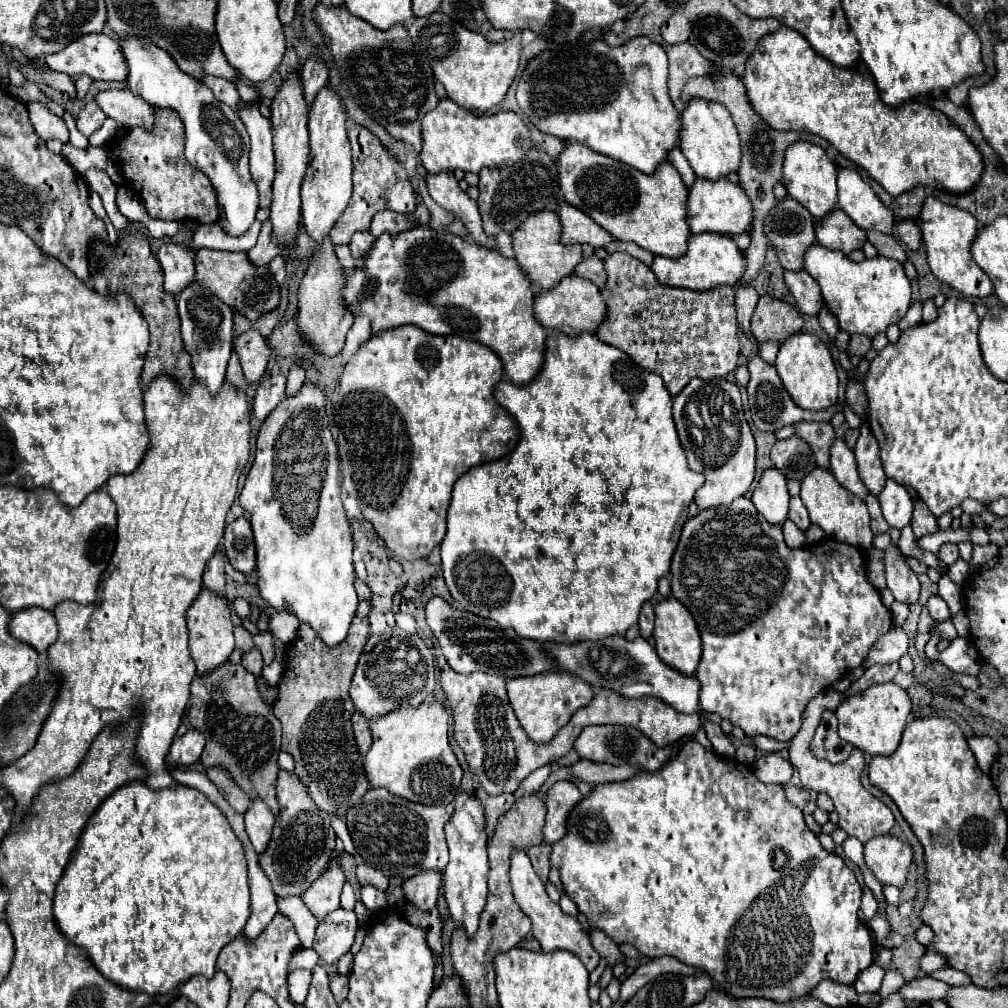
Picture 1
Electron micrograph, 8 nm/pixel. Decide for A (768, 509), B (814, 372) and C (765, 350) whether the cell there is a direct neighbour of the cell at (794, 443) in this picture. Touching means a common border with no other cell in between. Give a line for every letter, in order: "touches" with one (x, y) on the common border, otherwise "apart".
A: touches (780, 471)
B: apart
C: apart

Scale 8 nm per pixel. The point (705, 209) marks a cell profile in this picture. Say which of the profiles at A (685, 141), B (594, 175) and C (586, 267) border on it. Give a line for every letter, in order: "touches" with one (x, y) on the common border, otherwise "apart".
A: touches (710, 179)
B: touches (685, 211)
C: apart

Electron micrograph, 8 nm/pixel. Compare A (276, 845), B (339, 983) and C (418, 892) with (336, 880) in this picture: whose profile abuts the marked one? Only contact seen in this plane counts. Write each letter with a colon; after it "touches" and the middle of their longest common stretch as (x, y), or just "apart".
A: touches (312, 883)
B: apart
C: apart

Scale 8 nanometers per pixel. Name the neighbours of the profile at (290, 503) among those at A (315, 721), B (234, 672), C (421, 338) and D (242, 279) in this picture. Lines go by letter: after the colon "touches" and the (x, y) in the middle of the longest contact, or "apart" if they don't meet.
A: touches (349, 627)
B: apart
C: touches (338, 463)
D: apart

